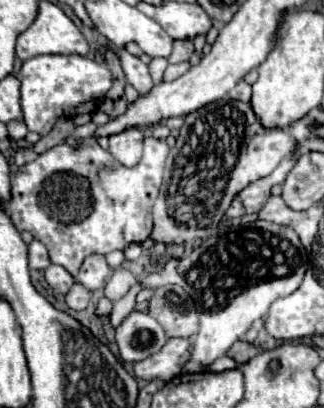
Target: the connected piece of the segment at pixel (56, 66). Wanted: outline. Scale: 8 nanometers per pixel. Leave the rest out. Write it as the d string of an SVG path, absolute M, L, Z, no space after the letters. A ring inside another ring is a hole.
M35 56L23 62L17 80L21 82L23 120L29 130L45 136L59 118L73 118L77 114L93 114L111 88L111 72L87 56Z

